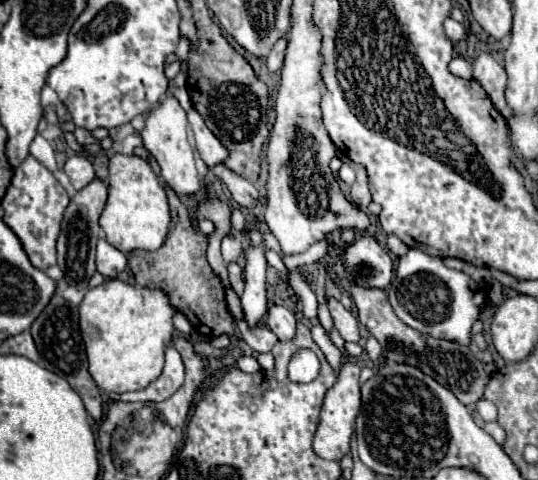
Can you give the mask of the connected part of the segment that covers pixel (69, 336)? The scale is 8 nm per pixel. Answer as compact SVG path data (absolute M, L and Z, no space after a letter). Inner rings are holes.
M54 293L50 303L46 305L46 309L36 317L36 321L32 323L30 331L34 337L34 343L38 347L38 353L54 367L46 367L52 373L64 377L70 387L80 395L80 399L84 401L86 411L94 417L94 421L102 419L102 397L98 391L98 385L94 383L92 375L88 373L88 359L86 359L86 347L80 335L80 325L78 325L78 307L76 305L68 305L68 301Z

